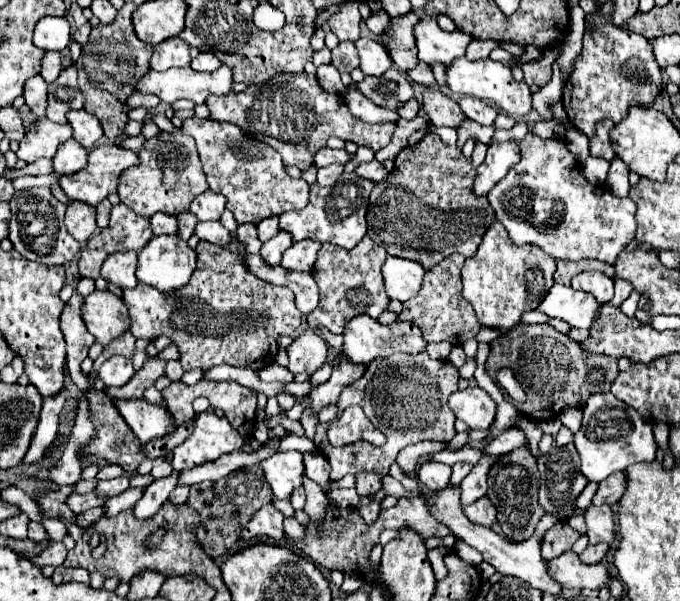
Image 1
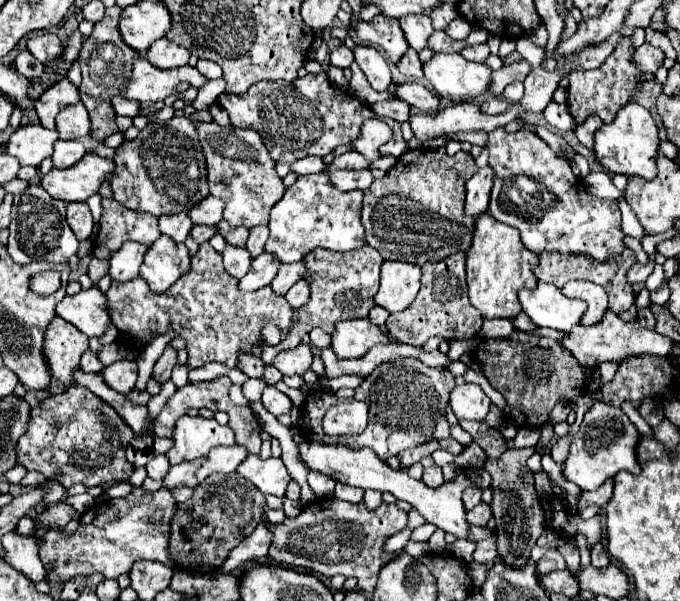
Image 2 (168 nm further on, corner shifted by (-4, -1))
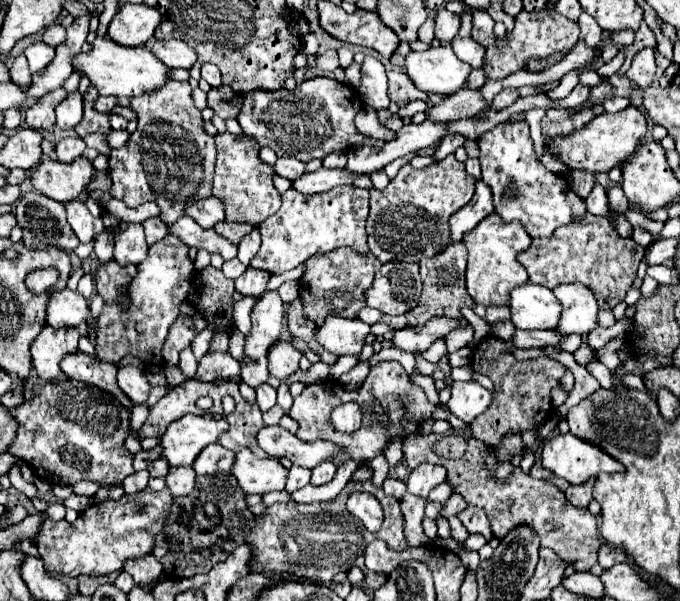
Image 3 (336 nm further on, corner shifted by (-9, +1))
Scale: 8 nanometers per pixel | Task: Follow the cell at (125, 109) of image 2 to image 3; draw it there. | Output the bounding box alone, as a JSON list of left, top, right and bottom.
[96,96,118,112]

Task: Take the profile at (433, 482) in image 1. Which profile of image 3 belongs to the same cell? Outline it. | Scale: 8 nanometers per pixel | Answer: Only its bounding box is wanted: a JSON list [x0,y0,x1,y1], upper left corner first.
[408,464,446,498]

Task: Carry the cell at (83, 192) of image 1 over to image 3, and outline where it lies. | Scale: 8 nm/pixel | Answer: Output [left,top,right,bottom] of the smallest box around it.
[30,156,94,202]

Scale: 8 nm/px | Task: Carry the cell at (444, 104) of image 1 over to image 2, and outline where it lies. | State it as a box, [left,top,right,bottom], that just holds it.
[395,82,439,112]

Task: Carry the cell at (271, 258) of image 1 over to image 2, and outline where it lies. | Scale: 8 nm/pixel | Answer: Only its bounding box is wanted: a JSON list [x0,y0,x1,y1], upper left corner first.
[239,254,279,290]

